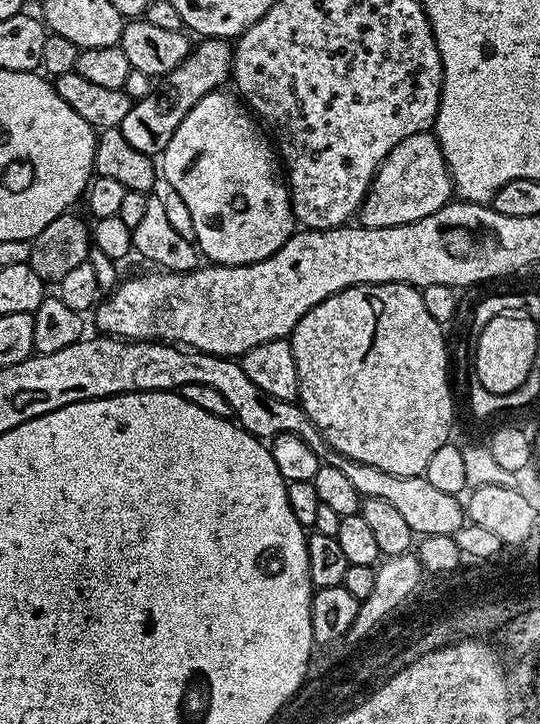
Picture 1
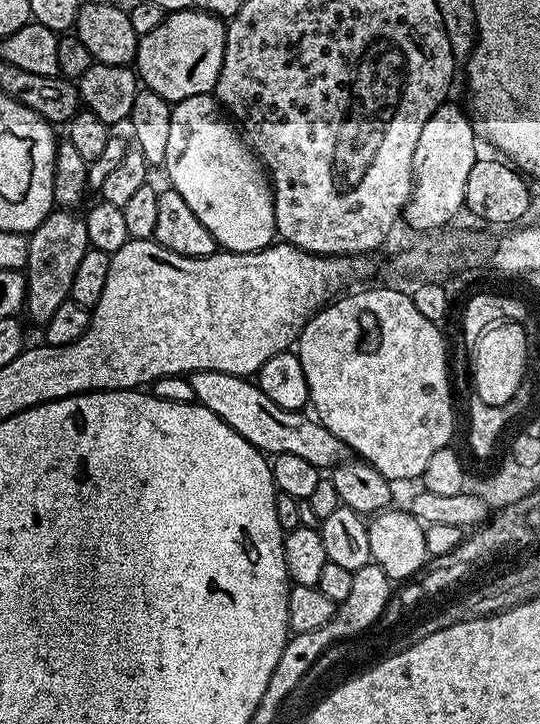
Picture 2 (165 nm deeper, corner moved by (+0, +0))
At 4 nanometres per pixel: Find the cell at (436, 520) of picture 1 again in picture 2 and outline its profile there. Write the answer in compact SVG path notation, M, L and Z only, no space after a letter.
M218 370L190 372L186 378L196 395L195 403L218 414L222 422L229 424L238 434L242 434L242 438L246 438L246 442L265 454L298 454L298 458L306 458L306 462L321 470L331 470L353 459L352 449L342 442L342 438L334 438L324 424L303 411L291 412L282 410L282 406L274 406L274 402L262 394L259 384L251 379L218 374Z

